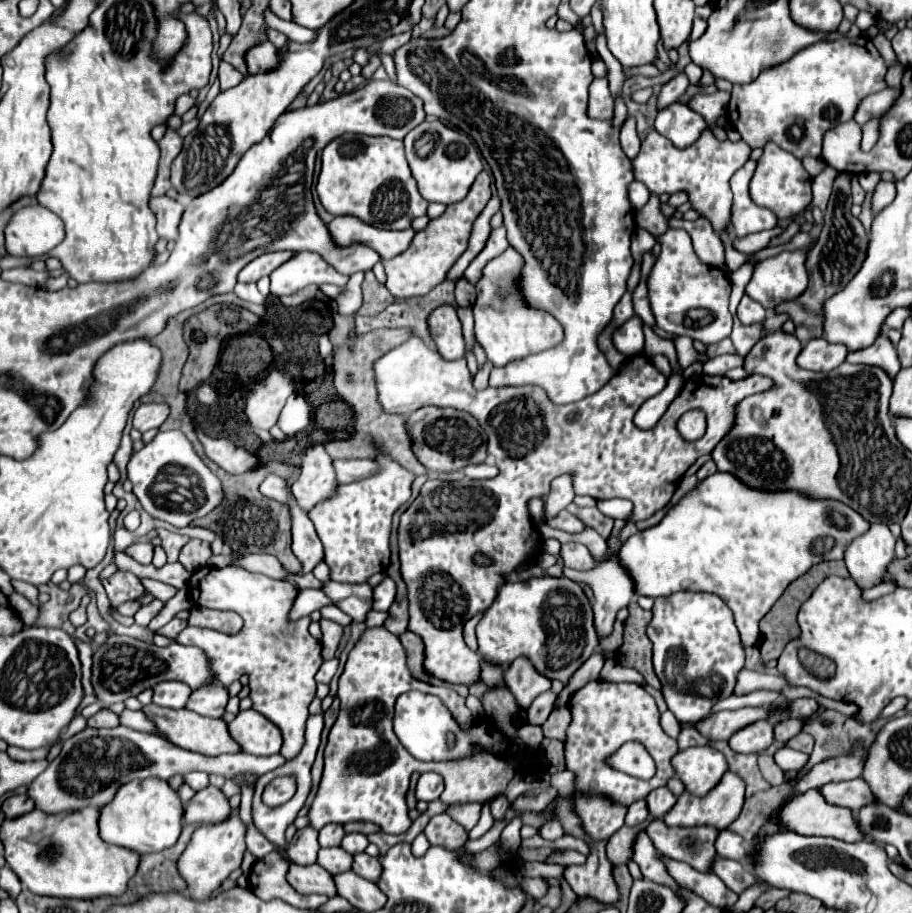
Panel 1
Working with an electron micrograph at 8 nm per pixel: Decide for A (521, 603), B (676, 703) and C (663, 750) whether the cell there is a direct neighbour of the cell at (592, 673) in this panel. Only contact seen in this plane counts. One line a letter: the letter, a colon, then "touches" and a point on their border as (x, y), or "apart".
A: touches (581, 665)
B: apart
C: touches (581, 688)

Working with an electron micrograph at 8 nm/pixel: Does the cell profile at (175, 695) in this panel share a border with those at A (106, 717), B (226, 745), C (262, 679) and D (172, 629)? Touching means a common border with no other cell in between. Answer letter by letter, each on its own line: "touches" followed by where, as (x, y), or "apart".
A: apart
B: touches (167, 707)
C: apart
D: apart

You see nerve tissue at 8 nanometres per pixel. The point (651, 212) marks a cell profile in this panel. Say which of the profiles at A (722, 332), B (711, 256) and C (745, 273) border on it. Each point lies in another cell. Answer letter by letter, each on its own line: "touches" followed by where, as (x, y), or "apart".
A: touches (662, 233)
B: touches (672, 218)
C: apart

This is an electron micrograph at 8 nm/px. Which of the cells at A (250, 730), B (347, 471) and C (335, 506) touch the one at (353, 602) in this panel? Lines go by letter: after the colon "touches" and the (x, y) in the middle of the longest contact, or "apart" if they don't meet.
A: apart
B: apart
C: touches (347, 582)

